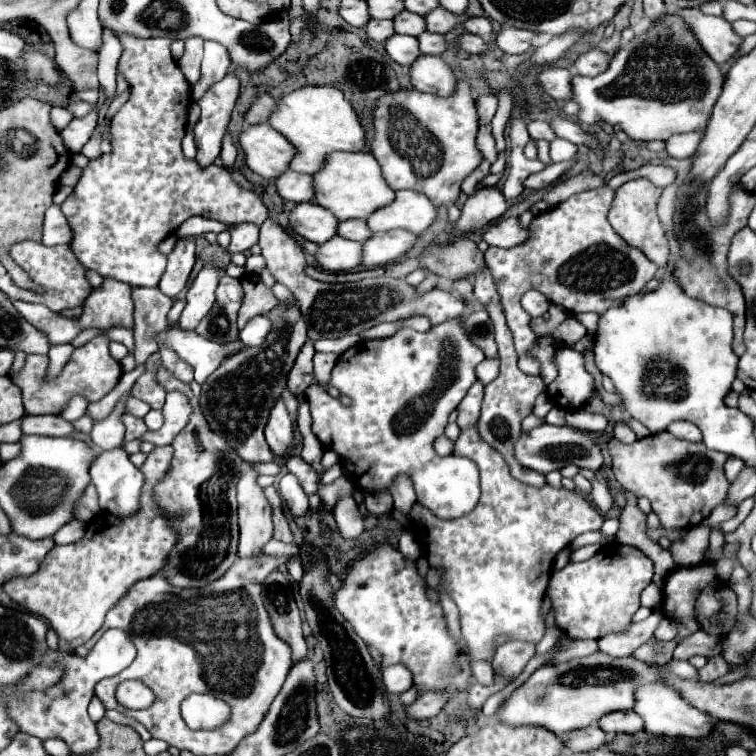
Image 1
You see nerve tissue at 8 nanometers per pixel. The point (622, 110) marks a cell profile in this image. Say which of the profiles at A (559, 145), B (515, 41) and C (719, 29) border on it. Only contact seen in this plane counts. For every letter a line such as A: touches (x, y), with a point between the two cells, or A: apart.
A: apart
B: apart
C: touches (695, 38)

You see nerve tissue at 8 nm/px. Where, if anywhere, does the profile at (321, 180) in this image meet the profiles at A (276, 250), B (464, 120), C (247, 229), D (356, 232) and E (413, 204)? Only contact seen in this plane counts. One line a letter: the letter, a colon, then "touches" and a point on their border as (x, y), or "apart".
A: apart
B: touches (381, 170)
C: apart
D: touches (351, 218)
E: touches (381, 207)

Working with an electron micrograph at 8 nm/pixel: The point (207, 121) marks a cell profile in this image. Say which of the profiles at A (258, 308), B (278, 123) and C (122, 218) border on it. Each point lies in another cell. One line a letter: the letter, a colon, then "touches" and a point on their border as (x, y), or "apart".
A: apart
B: apart
C: touches (201, 166)

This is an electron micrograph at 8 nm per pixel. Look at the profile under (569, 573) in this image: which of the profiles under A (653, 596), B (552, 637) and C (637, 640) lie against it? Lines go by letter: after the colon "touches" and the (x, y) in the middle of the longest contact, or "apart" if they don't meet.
A: touches (641, 592)
B: touches (559, 628)
C: touches (614, 631)

